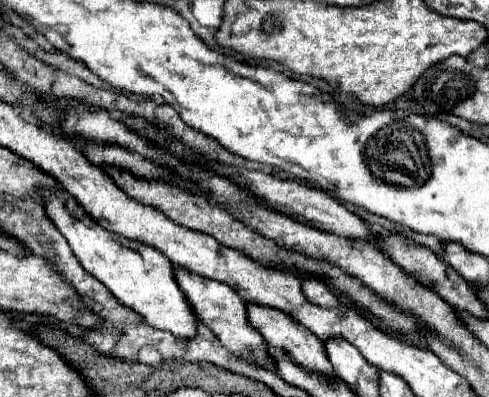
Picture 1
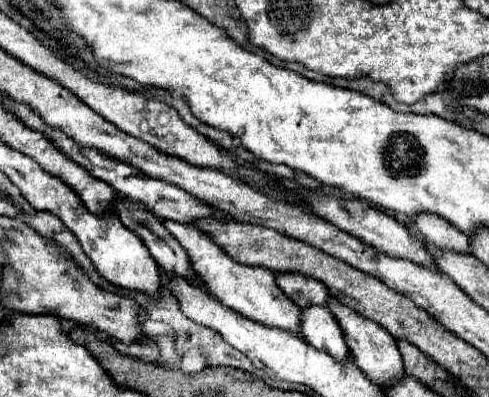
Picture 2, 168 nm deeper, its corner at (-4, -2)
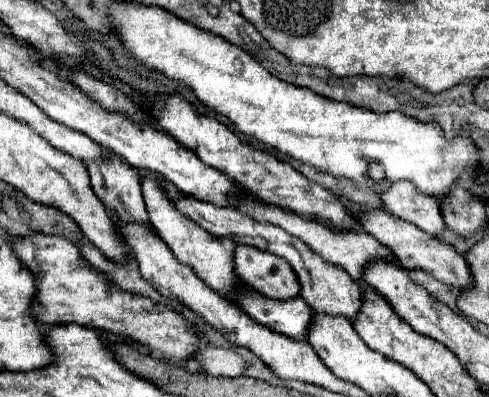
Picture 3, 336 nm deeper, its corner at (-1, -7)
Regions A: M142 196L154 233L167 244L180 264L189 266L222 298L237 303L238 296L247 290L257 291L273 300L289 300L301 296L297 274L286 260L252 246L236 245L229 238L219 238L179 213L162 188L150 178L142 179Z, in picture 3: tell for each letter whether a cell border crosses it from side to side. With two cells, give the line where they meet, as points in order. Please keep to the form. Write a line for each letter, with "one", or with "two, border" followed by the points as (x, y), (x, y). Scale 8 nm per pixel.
A: two, border (236, 245), (233, 249), (234, 270), (237, 278), (247, 289)

